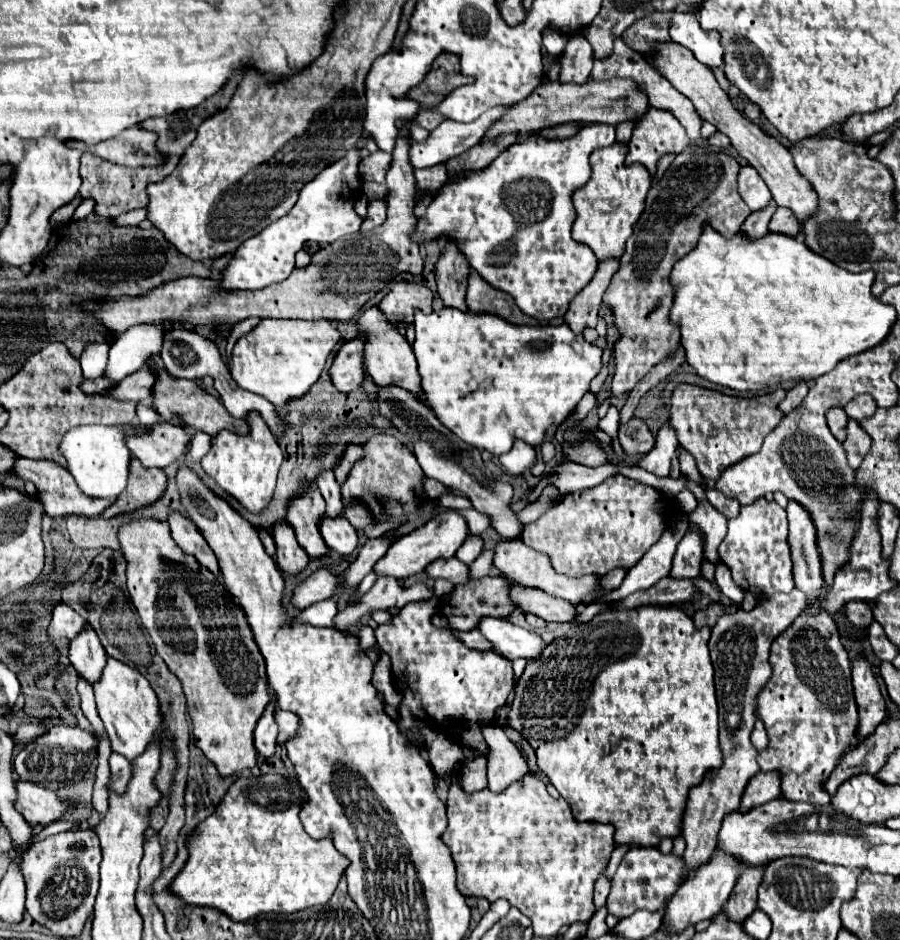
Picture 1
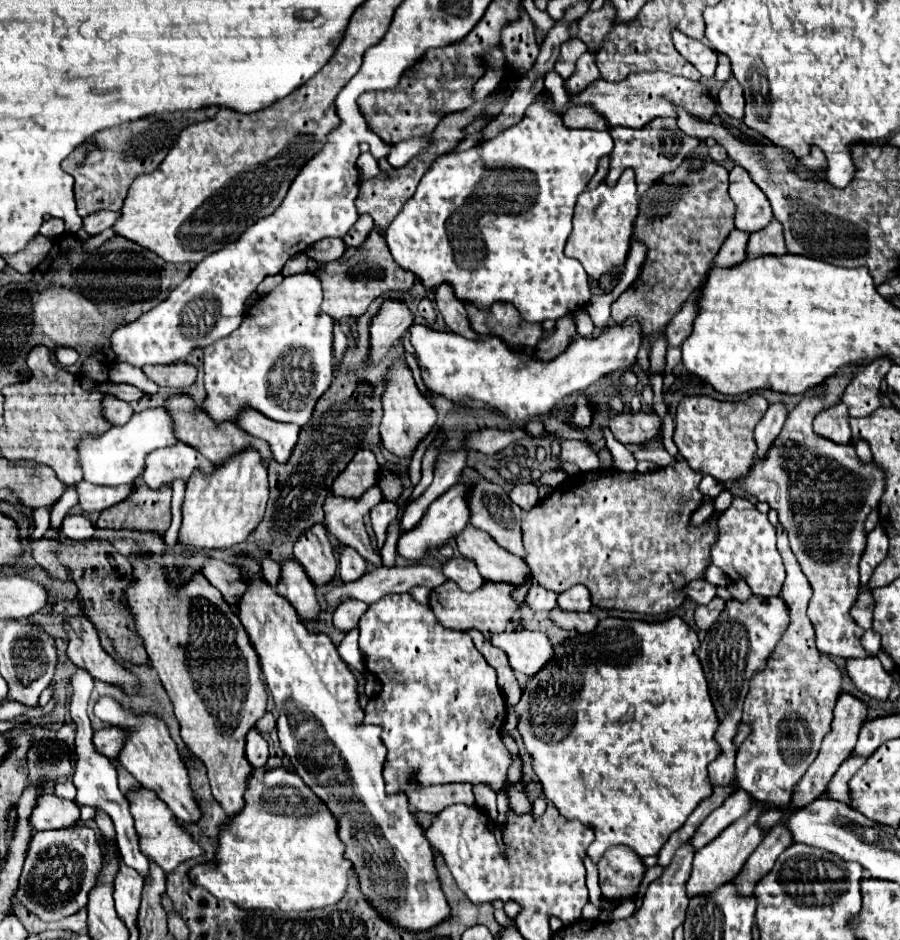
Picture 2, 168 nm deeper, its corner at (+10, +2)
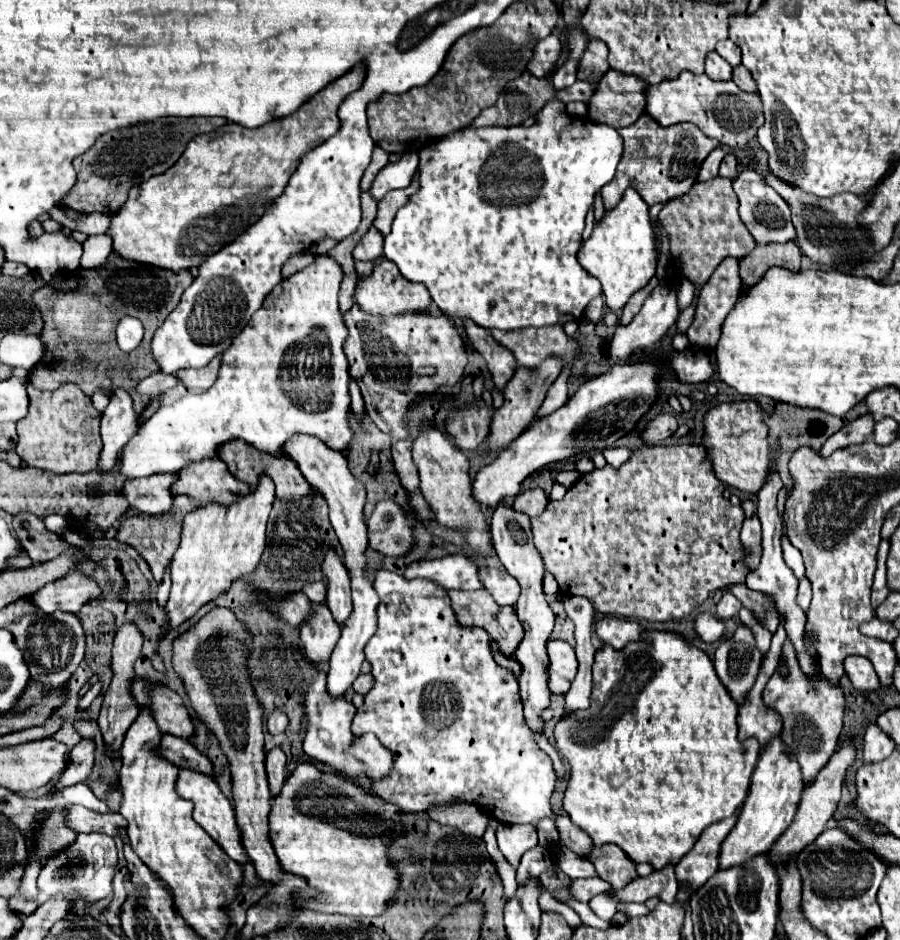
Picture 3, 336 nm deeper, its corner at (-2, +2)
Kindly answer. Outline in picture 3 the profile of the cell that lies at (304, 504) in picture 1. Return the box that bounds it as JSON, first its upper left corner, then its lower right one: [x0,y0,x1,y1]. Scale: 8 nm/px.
[323,550,353,624]

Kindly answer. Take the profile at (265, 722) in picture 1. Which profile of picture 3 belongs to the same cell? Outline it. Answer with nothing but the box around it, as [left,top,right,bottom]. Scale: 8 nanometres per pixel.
[265,748,285,796]

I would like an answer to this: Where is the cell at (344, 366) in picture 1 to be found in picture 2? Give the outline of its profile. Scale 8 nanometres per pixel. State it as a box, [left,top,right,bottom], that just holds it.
[367,300,413,362]

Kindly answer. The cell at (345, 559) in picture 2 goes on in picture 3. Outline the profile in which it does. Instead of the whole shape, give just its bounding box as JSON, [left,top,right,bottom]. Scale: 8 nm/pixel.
[353,570,557,826]

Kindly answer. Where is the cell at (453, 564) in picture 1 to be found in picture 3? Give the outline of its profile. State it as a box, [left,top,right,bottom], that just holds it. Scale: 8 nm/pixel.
[481,568,521,606]

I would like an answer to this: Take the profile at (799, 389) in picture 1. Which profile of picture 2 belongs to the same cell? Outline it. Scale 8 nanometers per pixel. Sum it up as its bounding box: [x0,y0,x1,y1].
[755,404,787,456]

